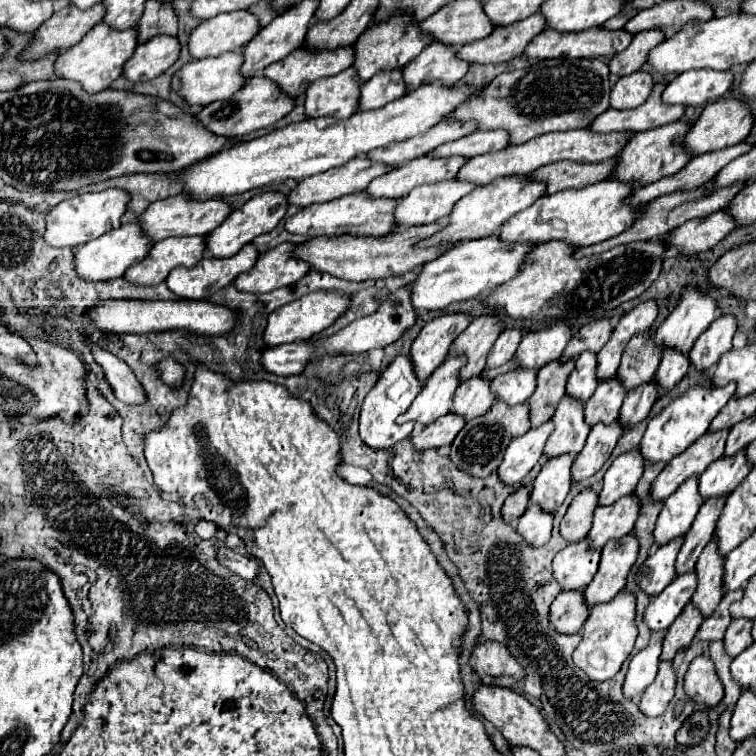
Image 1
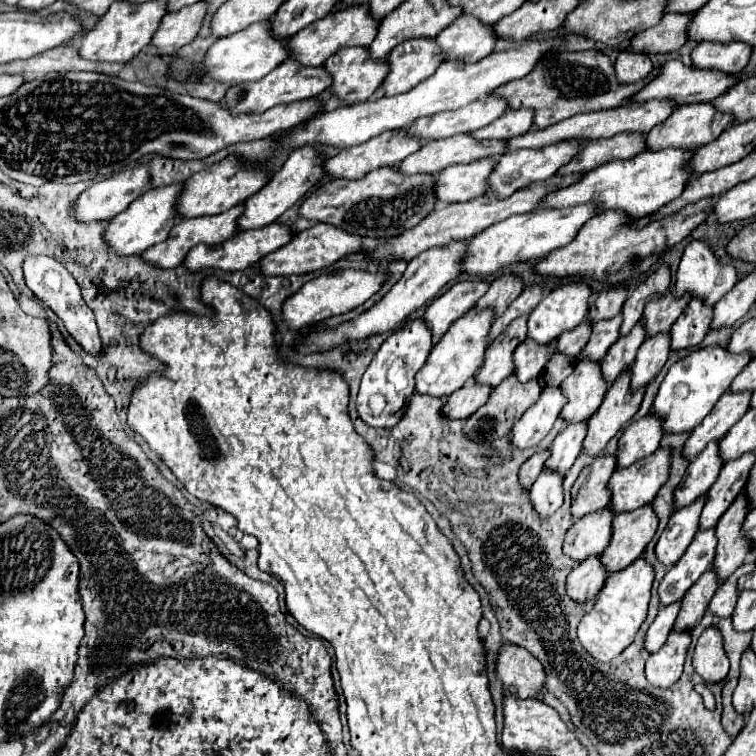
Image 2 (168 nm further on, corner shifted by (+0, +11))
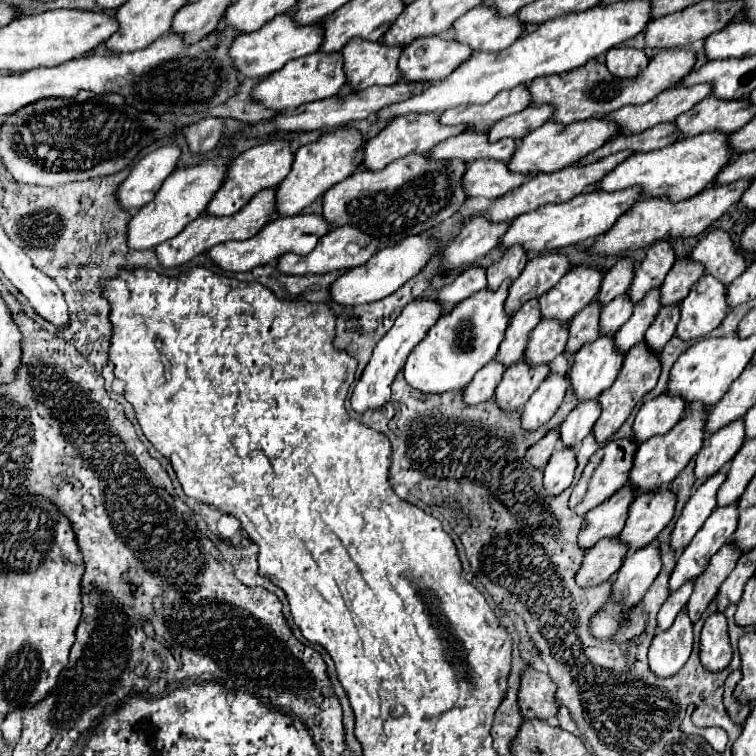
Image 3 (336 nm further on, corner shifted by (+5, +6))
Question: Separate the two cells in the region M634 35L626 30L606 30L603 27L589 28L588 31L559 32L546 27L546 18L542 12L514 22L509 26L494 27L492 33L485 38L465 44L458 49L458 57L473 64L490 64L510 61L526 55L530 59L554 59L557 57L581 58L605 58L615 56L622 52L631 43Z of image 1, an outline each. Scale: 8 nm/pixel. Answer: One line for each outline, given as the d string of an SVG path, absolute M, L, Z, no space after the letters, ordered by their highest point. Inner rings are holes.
M537 12L509 26L495 26L487 37L459 47L458 57L471 65L507 62L524 55L529 41L546 29L546 18Z
M593 27L589 28L588 31L559 32L547 28L541 34L535 36L533 41L529 41L528 46L525 47L524 55L533 60L554 59L557 57L569 57L572 59L600 57L609 59L627 48L633 37L634 35L631 32L624 29L606 30L603 27Z

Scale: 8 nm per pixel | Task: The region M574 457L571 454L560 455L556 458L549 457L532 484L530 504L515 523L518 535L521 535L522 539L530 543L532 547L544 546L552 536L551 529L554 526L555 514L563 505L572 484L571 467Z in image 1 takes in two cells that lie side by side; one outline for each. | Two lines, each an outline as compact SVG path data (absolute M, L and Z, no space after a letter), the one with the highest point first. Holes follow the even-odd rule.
M571 454L560 455L556 458L549 457L532 484L532 488L530 489L530 503L537 504L544 511L551 511L554 514L559 512L572 484L571 467L574 457Z
M530 503L525 513L517 519L515 525L518 535L532 547L541 547L552 536L555 514L544 511L535 503Z

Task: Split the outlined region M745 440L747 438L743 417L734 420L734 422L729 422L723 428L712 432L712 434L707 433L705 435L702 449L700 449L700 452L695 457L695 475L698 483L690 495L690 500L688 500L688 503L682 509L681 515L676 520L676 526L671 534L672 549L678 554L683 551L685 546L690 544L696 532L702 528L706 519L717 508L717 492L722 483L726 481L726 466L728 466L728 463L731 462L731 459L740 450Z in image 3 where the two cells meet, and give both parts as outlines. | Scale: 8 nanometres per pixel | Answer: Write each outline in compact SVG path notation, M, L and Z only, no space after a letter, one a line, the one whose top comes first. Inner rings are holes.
M743 417L729 422L712 434L707 433L702 449L695 457L697 481L702 483L719 469L726 468L745 440L747 438Z
M726 468L719 469L702 483L698 482L695 485L690 500L682 509L671 534L672 549L678 554L690 544L696 532L702 528L706 519L717 508L717 492L726 481L726 477Z

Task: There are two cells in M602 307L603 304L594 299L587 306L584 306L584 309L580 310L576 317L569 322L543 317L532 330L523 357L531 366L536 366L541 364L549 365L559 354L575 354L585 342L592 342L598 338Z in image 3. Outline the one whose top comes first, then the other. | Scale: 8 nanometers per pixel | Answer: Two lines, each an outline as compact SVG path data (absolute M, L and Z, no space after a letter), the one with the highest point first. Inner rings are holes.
M594 299L569 321L569 337L565 353L573 355L585 342L592 342L598 338L602 307L603 304Z
M542 318L532 330L523 357L531 366L550 364L559 354L566 354L569 322Z

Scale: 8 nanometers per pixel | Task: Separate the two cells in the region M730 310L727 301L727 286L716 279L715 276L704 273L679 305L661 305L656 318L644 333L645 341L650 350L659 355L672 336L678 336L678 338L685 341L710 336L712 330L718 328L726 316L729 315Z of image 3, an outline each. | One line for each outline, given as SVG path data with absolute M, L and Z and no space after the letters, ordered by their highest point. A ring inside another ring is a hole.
M708 273L696 281L679 305L681 313L675 336L685 341L710 336L731 310L727 301L727 286Z
M661 305L656 318L644 333L645 341L652 352L659 355L670 338L675 336L680 313L680 305Z

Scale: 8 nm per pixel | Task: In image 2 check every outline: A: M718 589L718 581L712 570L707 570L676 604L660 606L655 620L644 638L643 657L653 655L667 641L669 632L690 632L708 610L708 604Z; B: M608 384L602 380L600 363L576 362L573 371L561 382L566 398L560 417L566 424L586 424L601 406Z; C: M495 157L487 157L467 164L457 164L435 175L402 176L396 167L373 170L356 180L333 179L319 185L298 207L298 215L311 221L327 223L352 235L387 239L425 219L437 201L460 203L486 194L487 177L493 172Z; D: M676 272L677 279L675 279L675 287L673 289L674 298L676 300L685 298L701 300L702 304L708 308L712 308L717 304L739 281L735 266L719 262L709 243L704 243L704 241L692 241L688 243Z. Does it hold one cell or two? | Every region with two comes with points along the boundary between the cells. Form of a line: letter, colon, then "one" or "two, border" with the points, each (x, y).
A: two, border (680, 602), (679, 610), (671, 627), (672, 630)
B: one
C: two, border (435, 175), (433, 178), (433, 194), (438, 200)
D: one

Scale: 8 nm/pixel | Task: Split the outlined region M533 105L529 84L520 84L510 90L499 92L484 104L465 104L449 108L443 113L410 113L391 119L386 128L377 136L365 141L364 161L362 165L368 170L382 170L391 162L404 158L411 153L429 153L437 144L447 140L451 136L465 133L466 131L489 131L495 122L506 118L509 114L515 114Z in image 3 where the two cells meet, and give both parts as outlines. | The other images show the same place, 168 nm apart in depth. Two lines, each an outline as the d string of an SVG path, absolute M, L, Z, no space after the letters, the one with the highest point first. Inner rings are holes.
M520 84L499 92L484 104L465 104L443 111L439 121L444 125L469 125L471 131L489 131L495 122L533 105L529 84Z
M410 113L405 116L398 116L391 119L386 128L381 130L377 136L365 141L364 161L362 165L368 170L382 170L391 162L404 158L411 153L429 153L437 144L447 140L451 136L456 136L470 130L469 125L444 125L439 121L439 113Z

